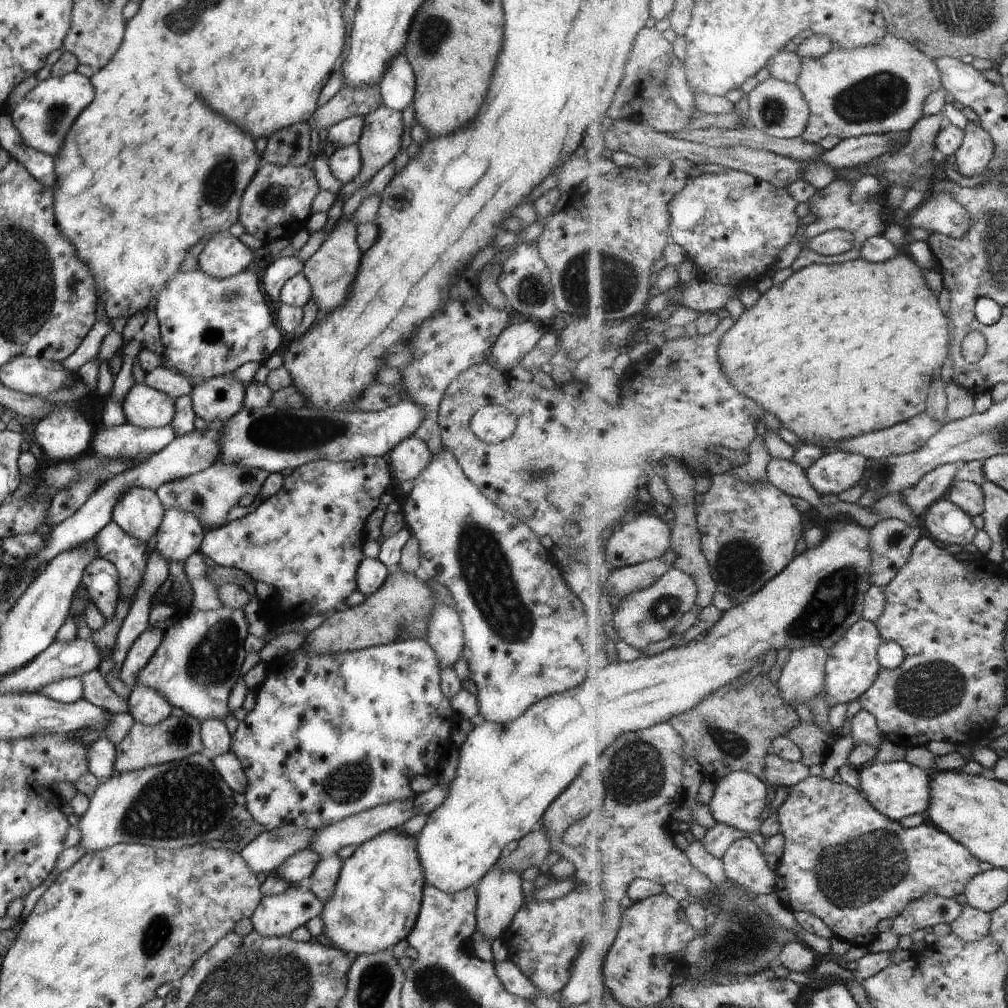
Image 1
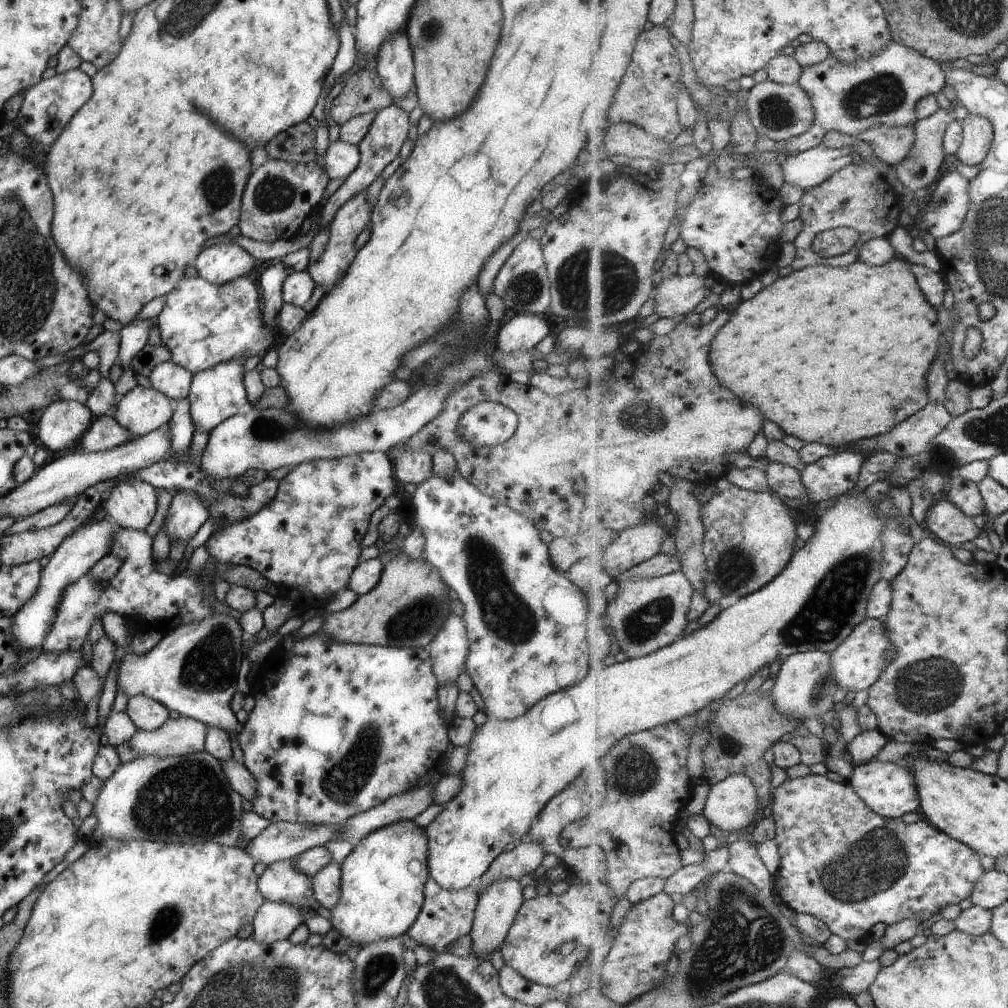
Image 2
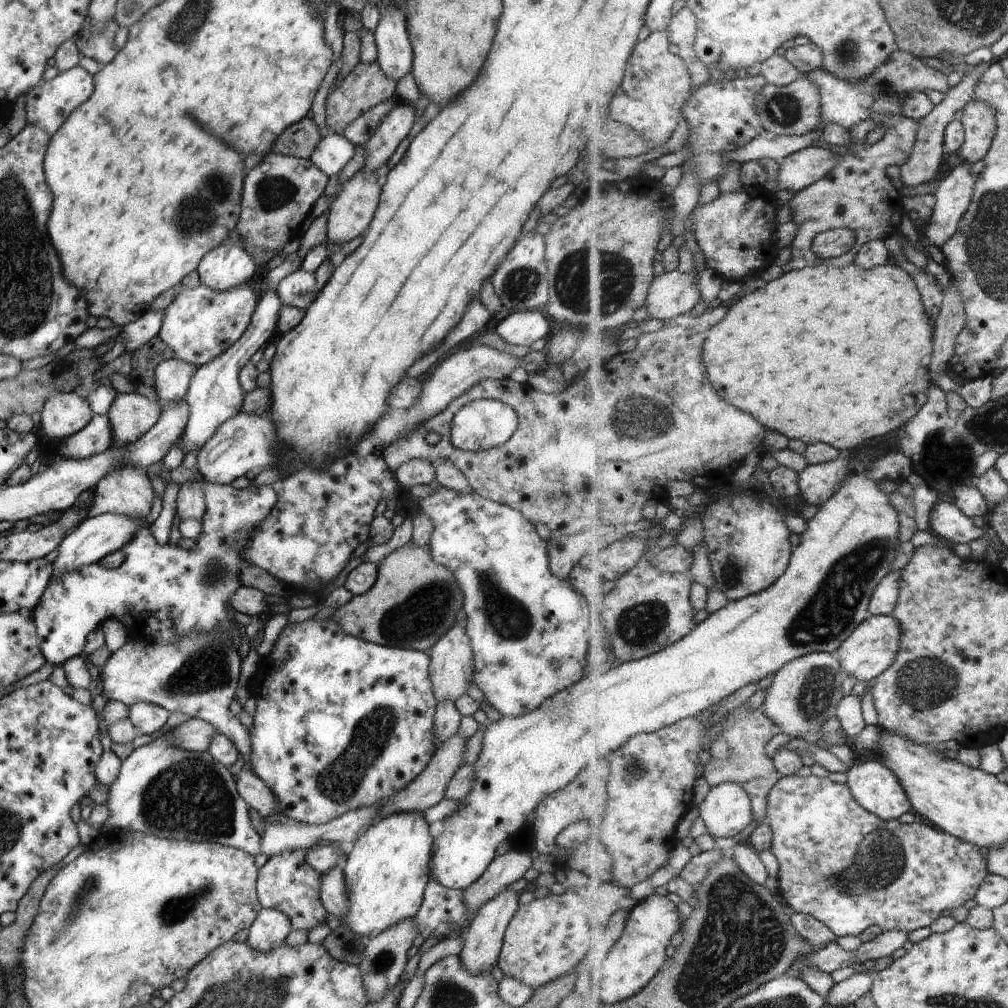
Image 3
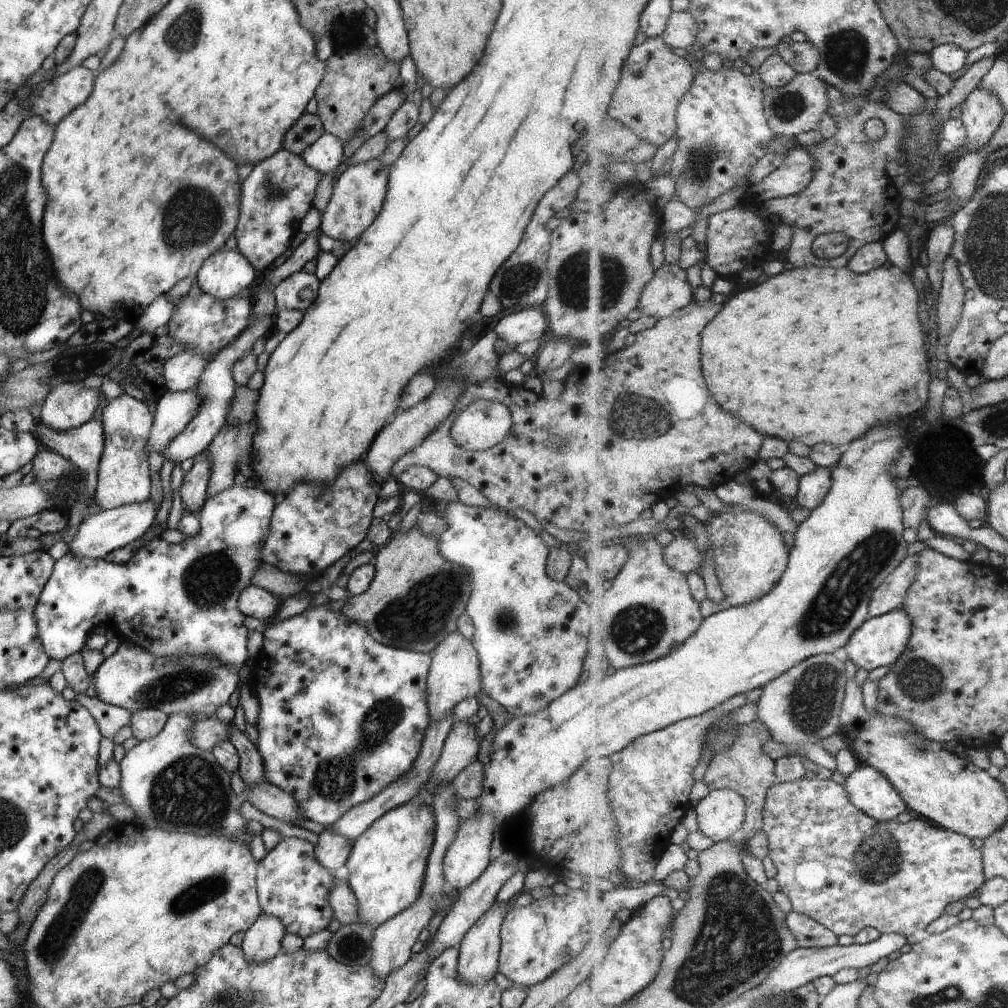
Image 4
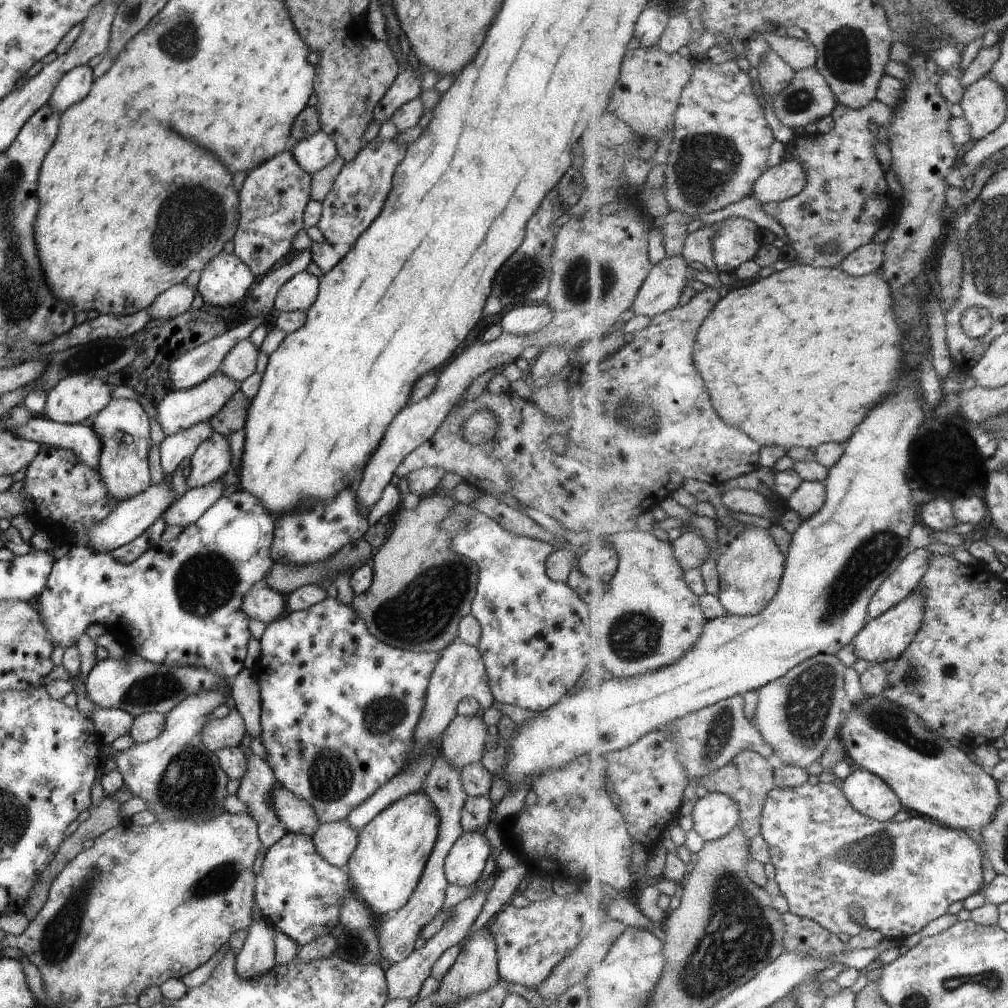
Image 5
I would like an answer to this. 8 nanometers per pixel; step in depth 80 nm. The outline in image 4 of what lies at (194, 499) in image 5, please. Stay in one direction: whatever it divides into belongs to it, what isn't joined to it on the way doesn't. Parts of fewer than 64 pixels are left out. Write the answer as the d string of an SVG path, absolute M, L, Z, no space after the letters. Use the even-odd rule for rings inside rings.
M251 422L238 425L223 424L206 446L205 450L208 452L212 467L206 484L205 502L210 496L233 485L232 477L237 473L235 462L240 460L250 464L254 430Z

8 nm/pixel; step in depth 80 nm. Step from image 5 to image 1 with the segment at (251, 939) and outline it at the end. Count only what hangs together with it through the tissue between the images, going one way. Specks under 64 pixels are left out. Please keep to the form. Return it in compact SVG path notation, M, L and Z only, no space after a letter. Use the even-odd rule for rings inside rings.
M291 884L283 892L263 897L250 916L253 930L264 937L287 937L309 918L320 916L323 903L305 884Z

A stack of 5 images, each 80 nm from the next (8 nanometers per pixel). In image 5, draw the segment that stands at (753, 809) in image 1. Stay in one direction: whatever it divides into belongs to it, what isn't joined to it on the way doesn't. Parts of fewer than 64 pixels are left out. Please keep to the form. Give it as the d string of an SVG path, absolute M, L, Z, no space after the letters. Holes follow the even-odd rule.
M710 793L699 799L693 814L694 830L706 841L716 841L740 826L741 813L736 800L725 793Z

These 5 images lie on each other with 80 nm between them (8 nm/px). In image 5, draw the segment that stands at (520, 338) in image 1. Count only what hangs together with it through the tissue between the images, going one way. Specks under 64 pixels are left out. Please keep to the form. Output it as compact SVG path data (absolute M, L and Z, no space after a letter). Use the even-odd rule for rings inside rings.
M545 302L525 303L503 314L498 323L503 333L524 335L543 328L552 316L553 311Z

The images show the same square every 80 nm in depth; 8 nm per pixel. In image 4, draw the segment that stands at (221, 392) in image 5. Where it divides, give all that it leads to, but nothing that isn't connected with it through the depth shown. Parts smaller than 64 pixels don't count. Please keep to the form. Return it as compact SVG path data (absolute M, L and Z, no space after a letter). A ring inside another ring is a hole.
M195 389L163 391L155 400L154 419L148 432L146 451L160 450L175 438L197 414L200 398Z

